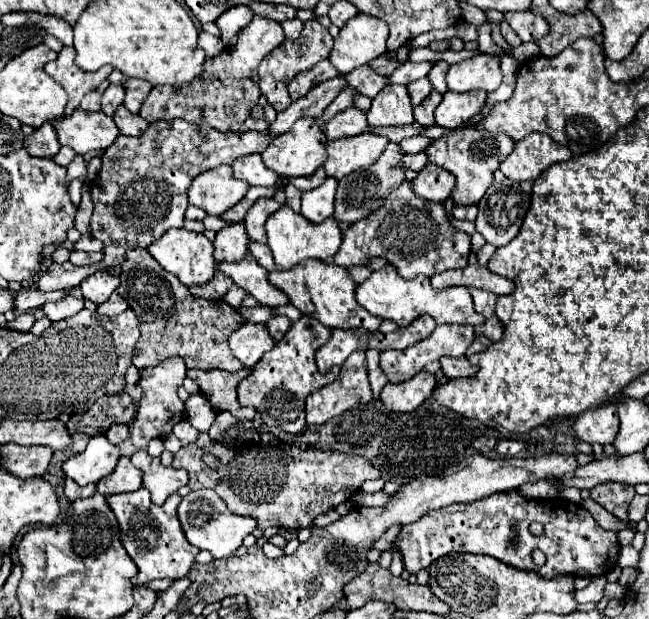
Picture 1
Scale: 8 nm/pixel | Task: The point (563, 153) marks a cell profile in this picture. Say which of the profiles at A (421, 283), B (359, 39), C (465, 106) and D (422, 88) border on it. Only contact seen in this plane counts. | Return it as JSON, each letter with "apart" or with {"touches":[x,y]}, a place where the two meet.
{"A":"apart","B":"apart","C":"apart","D":"apart"}

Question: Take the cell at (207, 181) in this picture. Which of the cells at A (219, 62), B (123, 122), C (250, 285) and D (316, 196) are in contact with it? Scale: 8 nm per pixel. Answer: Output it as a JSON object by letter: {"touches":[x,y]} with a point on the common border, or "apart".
{"A":"apart","B":"apart","C":"apart","D":"apart"}

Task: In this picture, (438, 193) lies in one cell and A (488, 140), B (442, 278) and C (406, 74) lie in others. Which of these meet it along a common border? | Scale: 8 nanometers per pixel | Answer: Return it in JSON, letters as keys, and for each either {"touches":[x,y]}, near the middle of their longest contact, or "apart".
{"A":{"touches":[449,172]},"B":"apart","C":"apart"}

